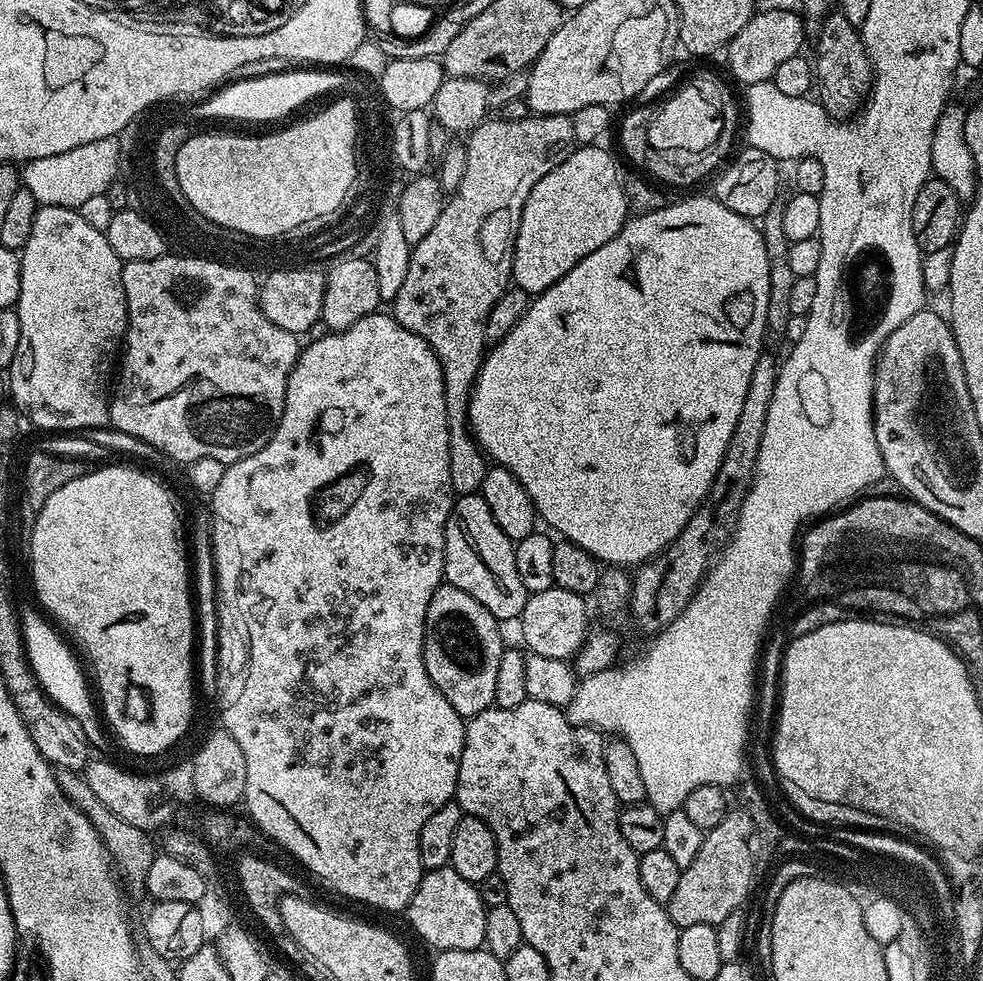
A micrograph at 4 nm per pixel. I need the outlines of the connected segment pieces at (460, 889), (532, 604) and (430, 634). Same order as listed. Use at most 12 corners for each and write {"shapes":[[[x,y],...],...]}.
{"shapes":[[[451,866],[421,876],[408,924],[432,950],[484,943],[480,889]],[[529,595],[518,622],[527,651],[571,659],[590,630],[585,597]],[[466,590],[430,598],[424,661],[459,716],[494,704],[506,641]]]}

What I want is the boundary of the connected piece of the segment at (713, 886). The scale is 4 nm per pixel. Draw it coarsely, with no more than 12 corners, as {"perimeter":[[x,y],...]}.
{"perimeter":[[751,814],[704,833],[666,905],[677,928],[719,926],[747,898]]}

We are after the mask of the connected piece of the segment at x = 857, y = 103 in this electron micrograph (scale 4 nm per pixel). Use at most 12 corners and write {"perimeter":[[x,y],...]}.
{"perimeter":[[834,10],[814,38],[814,92],[836,119],[874,79],[859,27]]}

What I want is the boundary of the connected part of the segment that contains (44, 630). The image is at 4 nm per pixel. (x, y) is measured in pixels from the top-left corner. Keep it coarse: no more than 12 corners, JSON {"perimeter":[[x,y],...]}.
{"perimeter":[[37,609],[23,611],[28,661],[53,703],[106,746],[89,681]]}

